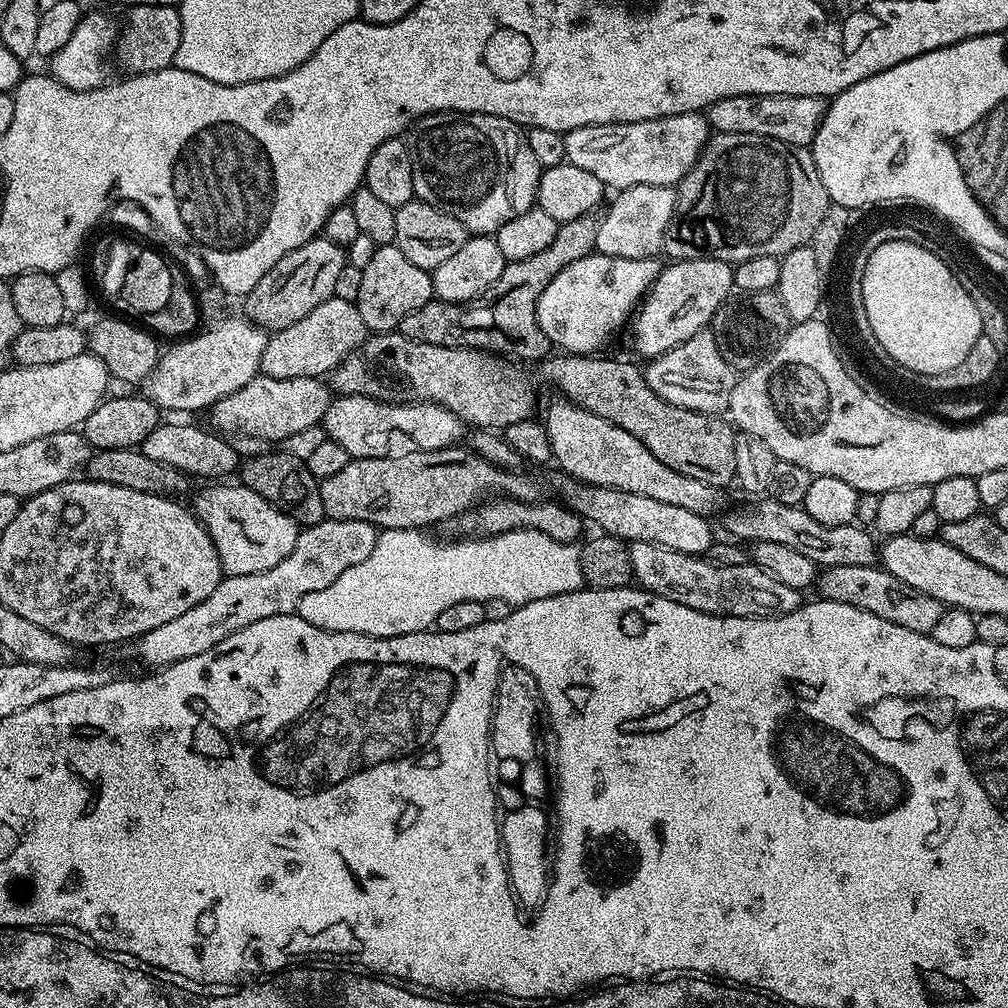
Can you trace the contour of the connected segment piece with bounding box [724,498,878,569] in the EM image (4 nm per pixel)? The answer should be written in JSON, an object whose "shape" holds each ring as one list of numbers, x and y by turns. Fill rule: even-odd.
{"shape":[[764,498,756,504,742,506,730,511,724,518,725,528,733,539,756,543,758,541,779,542,806,554,821,569,834,566,873,566,878,560,878,544,861,525,825,526,806,514,803,507,794,507]]}

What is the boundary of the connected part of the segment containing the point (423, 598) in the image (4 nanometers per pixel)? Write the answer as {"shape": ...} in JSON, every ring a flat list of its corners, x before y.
{"shape":[[385,528,380,532,380,537,374,546,374,551,370,553,370,558,366,558,366,562,358,562,358,566,350,566,350,570,346,570,346,574,334,578,334,582,330,582,330,586,326,586,326,590,314,590,314,594,306,594,306,598,302,598,300,603,298,615,306,622,324,628,328,632,357,632,367,636,401,636,402,634,431,629,438,616,442,614,442,610,449,609,456,602,485,604,488,600,501,600,502,602,510,602,513,606,519,606,538,602,538,598,554,598,558,594,579,592,581,588,585,587,582,558,580,557,581,545,579,543,554,542,554,538,547,537,546,534,542,534,536,528,519,528,513,532,503,532,497,536,460,538,457,541,457,544,439,544,438,541,431,540,428,534,414,528]]}

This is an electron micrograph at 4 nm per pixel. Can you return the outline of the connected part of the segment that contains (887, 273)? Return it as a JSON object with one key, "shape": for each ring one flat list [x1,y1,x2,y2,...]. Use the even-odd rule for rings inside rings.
{"shape":[[886,242,870,255,862,274,862,302,866,306,866,318,870,318,870,330,874,330,874,338,882,342,882,350,886,350,886,354,890,354,896,364,920,375,942,374,943,371,953,369,970,353,974,342,984,335,981,315,973,299,946,263,930,250,910,242]]}

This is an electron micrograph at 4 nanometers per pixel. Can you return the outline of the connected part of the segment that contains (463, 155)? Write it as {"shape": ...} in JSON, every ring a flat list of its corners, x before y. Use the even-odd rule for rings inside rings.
{"shape":[[437,112,434,116,423,116,416,121,411,129,410,151,412,154,412,177,414,178,414,196,415,199,424,200,427,204,435,204,450,213,470,234,477,236,492,236,501,228,506,226,512,218,518,218,520,214,526,214,536,204,536,191,540,181,541,167,534,153,530,150,530,142,526,135,525,129,521,125,510,122,506,118,498,118,490,114,474,114,473,112]]}

